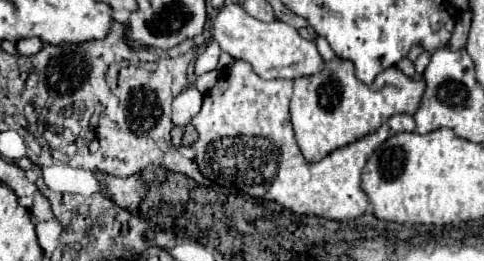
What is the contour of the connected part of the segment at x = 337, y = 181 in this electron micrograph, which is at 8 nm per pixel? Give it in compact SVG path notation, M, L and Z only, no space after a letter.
M235 61L233 65L223 69L223 75L219 77L217 85L203 95L201 111L191 119L191 125L197 129L199 135L191 149L195 151L195 163L201 175L205 175L211 181L219 181L225 189L235 189L239 193L257 199L271 199L281 207L289 209L293 215L321 215L331 221L353 221L361 217L369 207L367 195L361 189L361 171L367 159L387 137L393 137L401 131L411 133L415 129L413 115L393 115L375 133L341 149L335 149L317 163L307 163L293 137L293 127L289 119L291 93L293 93L291 81L261 79L257 73L253 73L247 61Z

